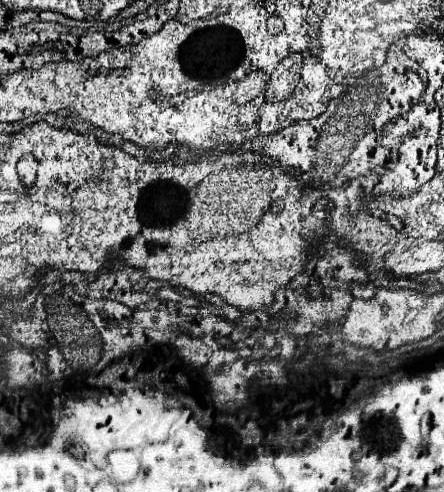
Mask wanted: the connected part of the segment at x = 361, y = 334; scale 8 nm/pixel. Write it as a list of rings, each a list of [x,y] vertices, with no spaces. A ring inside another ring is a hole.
[[[378,288],[372,300],[360,300],[354,298],[350,304],[348,318],[342,326],[342,336],[344,340],[358,344],[358,346],[374,346],[376,350],[394,350],[406,342],[410,342],[408,336],[408,320],[410,320],[410,310],[408,310],[408,294],[416,294],[414,290],[400,288],[400,290],[388,290],[388,288]]]

